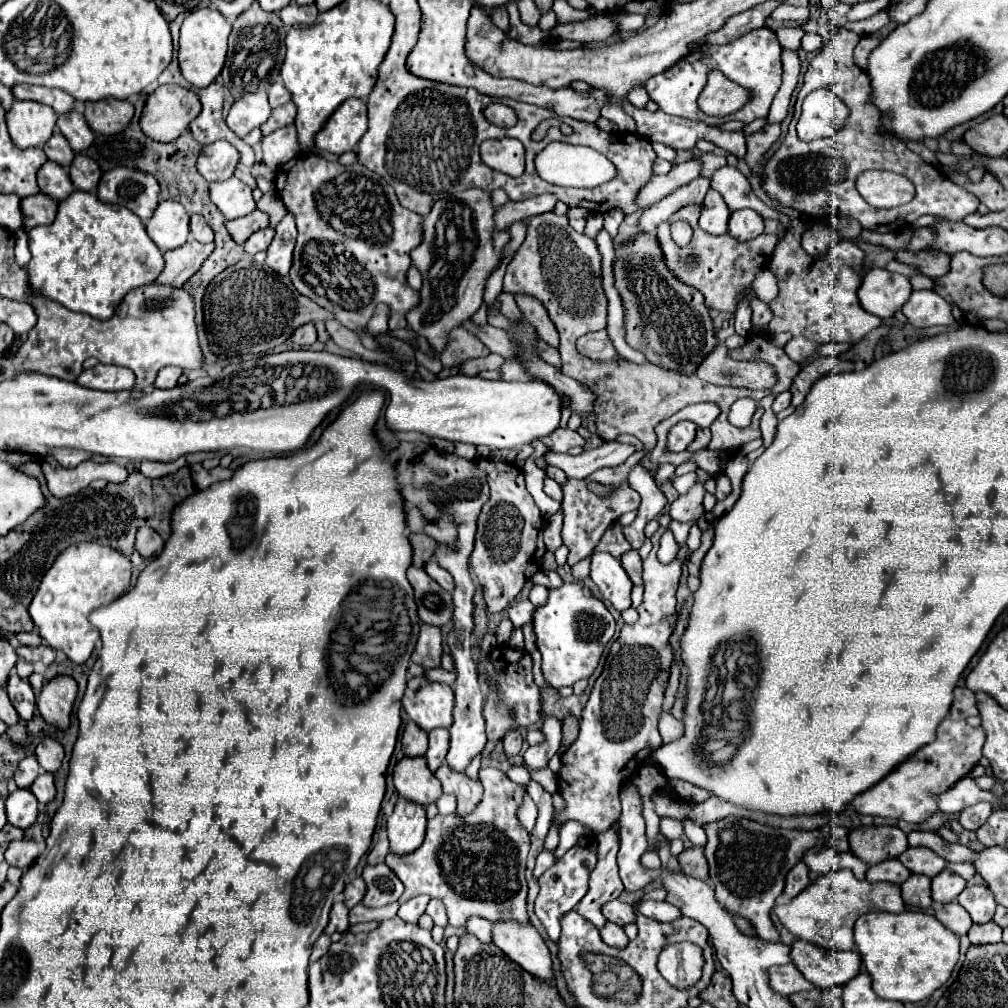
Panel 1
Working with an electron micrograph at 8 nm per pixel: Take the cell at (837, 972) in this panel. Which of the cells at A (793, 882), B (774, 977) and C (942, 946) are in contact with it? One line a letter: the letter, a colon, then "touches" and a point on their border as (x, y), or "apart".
A: apart
B: touches (803, 974)
C: touches (860, 957)

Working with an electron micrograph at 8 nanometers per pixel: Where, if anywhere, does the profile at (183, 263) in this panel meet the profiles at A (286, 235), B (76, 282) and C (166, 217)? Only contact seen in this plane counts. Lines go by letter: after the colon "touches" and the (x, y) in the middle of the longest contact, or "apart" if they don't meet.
A: apart
B: touches (162, 269)
C: touches (177, 247)

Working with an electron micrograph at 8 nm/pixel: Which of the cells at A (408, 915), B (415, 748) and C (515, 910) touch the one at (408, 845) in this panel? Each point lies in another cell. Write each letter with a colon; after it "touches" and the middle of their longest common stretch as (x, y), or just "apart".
A: apart
B: apart
C: touches (417, 848)

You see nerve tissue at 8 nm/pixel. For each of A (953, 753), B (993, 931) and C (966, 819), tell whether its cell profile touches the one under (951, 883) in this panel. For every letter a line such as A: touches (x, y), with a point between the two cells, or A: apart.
A: apart
B: apart
C: apart

